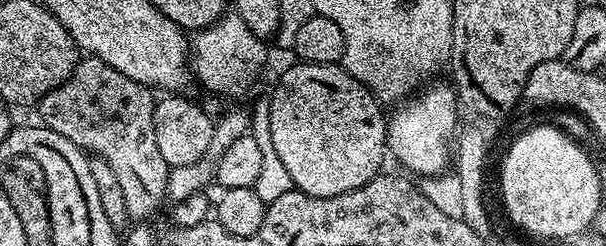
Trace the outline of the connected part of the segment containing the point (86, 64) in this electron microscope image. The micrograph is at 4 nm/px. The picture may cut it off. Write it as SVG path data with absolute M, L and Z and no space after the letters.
M85 56L78 61L75 72L59 88L47 92L36 103L35 109L40 125L51 132L59 132L59 136L67 136L71 144L85 151L86 155L107 160L111 164L111 172L119 180L123 191L123 200L127 200L127 212L130 219L145 220L164 203L167 198L167 176L171 167L159 152L159 143L155 140L155 124L153 123L153 107L155 94L150 87L131 80L131 76L123 76L123 72L115 72L111 64L103 64L103 60Z

